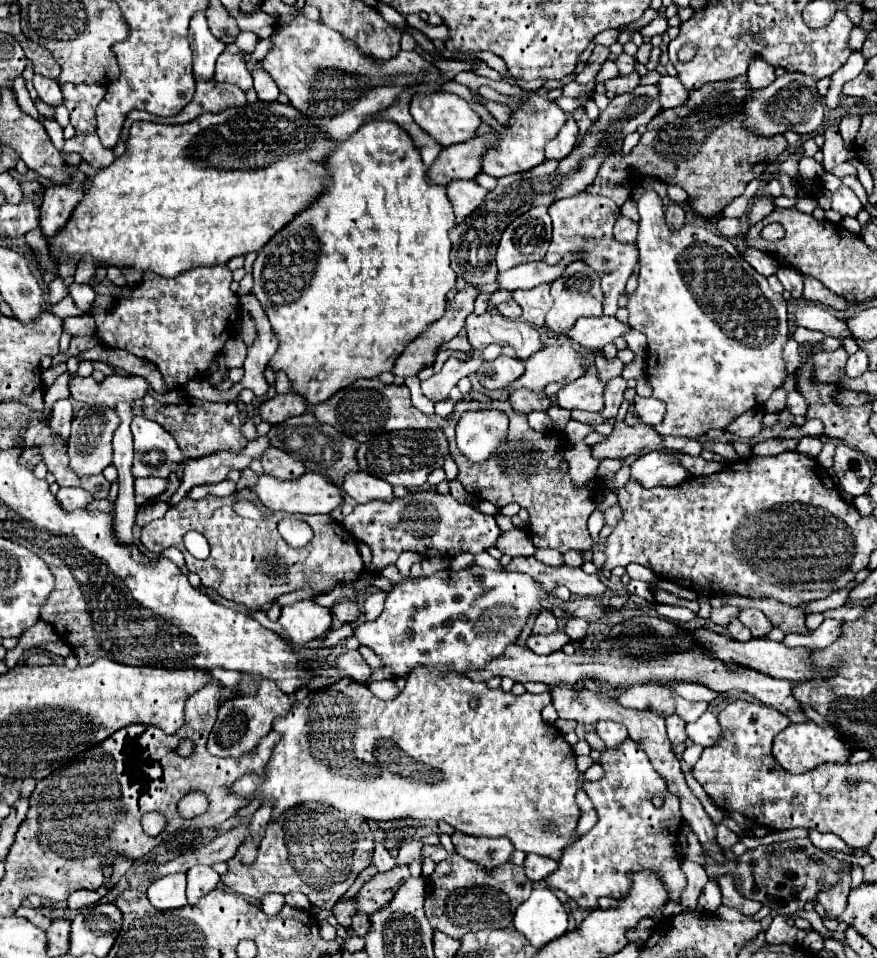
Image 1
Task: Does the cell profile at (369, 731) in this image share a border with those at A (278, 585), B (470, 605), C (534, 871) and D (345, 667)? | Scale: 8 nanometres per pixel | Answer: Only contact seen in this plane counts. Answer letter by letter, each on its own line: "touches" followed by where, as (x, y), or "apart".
A: apart
B: touches (436, 670)
C: touches (543, 855)
D: touches (355, 680)

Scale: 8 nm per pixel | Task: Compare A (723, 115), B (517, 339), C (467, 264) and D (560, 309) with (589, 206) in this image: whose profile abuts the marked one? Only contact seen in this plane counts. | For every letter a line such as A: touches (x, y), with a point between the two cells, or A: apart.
A: touches (606, 196)
B: apart
C: touches (565, 198)
D: touches (600, 281)

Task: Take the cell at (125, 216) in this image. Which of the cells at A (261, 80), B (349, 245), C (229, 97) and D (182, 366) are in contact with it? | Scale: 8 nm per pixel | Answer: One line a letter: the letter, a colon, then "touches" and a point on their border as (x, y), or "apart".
A: touches (267, 101)
B: touches (311, 202)
C: touches (181, 123)
D: touches (182, 271)

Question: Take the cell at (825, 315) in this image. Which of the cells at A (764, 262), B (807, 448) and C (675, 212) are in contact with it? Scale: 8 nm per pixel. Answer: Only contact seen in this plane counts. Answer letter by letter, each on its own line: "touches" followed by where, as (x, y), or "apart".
A: apart
B: apart
C: apart

